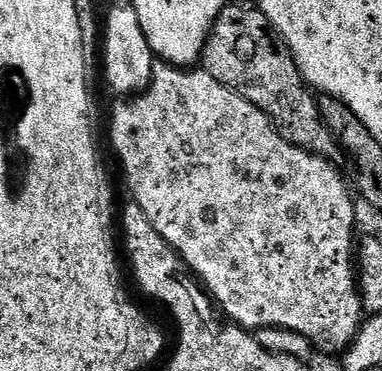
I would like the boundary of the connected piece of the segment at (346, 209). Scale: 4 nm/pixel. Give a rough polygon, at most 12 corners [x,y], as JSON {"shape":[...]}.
{"shape":[[204,68],[119,103],[132,201],[250,332],[348,350],[354,195]]}

